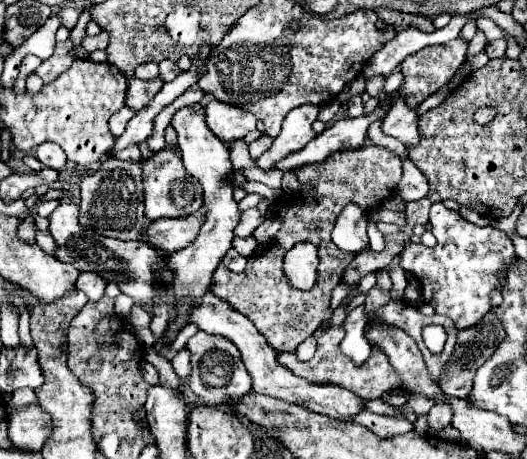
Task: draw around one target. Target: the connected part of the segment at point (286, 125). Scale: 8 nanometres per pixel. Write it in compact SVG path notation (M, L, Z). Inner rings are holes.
M307 103L295 111L289 111L281 123L281 133L273 139L273 145L267 149L265 155L261 155L255 161L257 167L269 171L275 167L275 163L279 163L279 159L289 155L291 151L303 149L303 145L315 139L315 131L311 125L317 119L319 111L321 107L313 103Z

